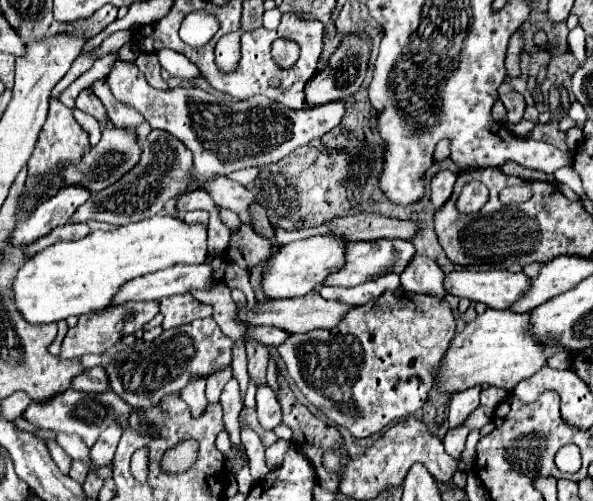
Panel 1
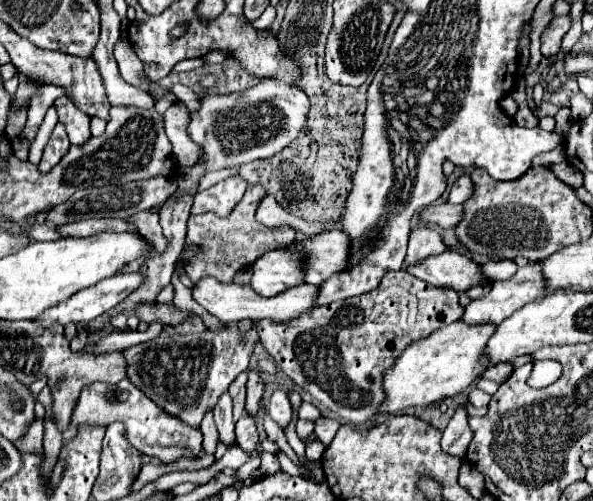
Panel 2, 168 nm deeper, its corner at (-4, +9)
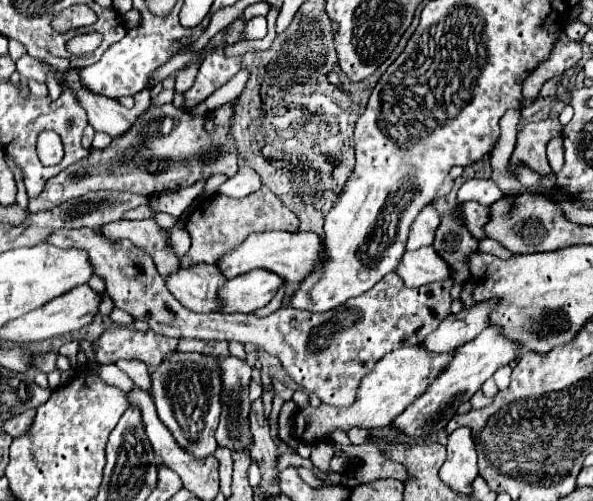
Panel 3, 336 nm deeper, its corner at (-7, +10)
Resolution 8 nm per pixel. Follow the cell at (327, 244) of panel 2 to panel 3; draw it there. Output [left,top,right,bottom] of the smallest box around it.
[217,232,321,286]

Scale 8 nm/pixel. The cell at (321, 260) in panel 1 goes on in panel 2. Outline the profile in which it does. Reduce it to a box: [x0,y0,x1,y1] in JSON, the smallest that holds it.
[252,249,304,297]

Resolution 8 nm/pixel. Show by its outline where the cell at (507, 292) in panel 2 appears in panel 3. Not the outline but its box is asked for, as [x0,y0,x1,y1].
[419,300,495,354]

